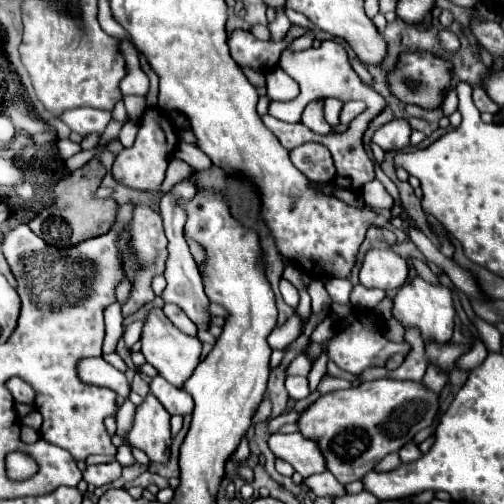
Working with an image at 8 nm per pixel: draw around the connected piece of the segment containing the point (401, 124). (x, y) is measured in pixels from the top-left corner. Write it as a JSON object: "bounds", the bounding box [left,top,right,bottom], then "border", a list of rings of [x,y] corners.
{"bounds":[372,119,412,151],"border":[[[394,119],[376,131],[372,141],[380,145],[384,151],[400,151],[406,147],[406,139],[410,139],[410,133],[412,129],[408,121]]]}

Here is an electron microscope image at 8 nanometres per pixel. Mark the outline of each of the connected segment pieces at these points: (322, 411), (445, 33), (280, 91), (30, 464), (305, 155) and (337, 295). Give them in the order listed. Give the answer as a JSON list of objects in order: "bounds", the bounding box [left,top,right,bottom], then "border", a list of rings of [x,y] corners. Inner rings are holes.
[{"bounds":[298,379,440,485],"border":[[[378,379],[346,391],[322,395],[312,407],[302,411],[298,425],[304,437],[320,445],[328,471],[346,485],[362,479],[380,459],[392,451],[400,451],[418,431],[430,427],[438,409],[440,395],[426,389],[422,383]]]},{"bounds":[438,29,460,51],"border":[[[442,29],[438,37],[440,37],[442,45],[444,45],[446,49],[450,49],[450,51],[454,51],[454,49],[458,49],[458,47],[460,47],[460,41],[458,41],[458,39],[456,39],[456,35],[454,35],[452,31],[448,31],[448,29]]]},{"bounds":[266,67,298,101],"border":[[[272,67],[266,73],[266,89],[272,101],[290,101],[298,95],[298,85],[280,67]]]},{"bounds":[6,451,38,481],"border":[[[12,451],[6,455],[6,473],[12,481],[24,481],[38,473],[38,463],[22,451]]]},{"bounds":[290,143,336,183],"border":[[[306,143],[300,149],[290,151],[290,159],[310,181],[316,183],[332,181],[336,173],[330,151],[318,143]]]},{"bounds":[330,278,353,304],"border":[[[332,278],[330,297],[336,303],[347,304],[350,302],[350,293],[353,285],[348,279]]]}]

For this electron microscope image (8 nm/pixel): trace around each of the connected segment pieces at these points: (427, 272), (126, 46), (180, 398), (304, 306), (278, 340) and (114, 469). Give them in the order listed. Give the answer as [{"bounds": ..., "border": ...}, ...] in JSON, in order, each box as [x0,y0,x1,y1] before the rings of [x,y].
[{"bounds":[411,259,440,284],"border":[[[413,259],[411,265],[416,271],[418,271],[418,274],[427,282],[431,284],[440,283],[436,274],[433,273],[424,262]]]},{"bounds":[120,41,150,97],"border":[[[120,41],[120,49],[124,51],[126,63],[128,63],[128,75],[120,83],[122,95],[142,95],[142,97],[146,97],[150,83],[148,83],[146,73],[140,69],[134,45],[130,45],[130,41]]]},{"bounds":[150,375,194,415],"border":[[[156,375],[150,383],[150,393],[164,405],[164,409],[170,415],[190,415],[194,409],[194,401],[190,397],[190,393],[170,385],[164,377]]]},{"bounds":[296,291,310,329],"border":[[[306,291],[300,293],[300,305],[298,305],[296,313],[302,317],[302,329],[304,329],[304,325],[306,325],[308,319],[310,319],[310,295],[308,295]]]},{"bounds":[268,315,300,351],"border":[[[292,315],[284,325],[276,327],[268,335],[268,345],[270,345],[270,349],[284,351],[298,335],[300,335],[300,319],[298,319],[298,315]]]},{"bounds":[82,461,122,487],"border":[[[118,461],[114,463],[106,463],[106,465],[90,465],[82,471],[82,479],[88,485],[94,487],[102,487],[106,483],[112,483],[114,479],[118,479],[122,473],[122,465],[118,465]]]}]

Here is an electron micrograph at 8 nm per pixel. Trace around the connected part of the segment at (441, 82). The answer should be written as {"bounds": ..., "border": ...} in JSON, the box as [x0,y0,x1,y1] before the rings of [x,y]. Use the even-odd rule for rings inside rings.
{"bounds":[386,51,452,109],"border":[[[428,51],[400,53],[398,63],[394,65],[394,69],[386,73],[386,83],[388,83],[390,93],[398,101],[412,103],[412,105],[418,105],[422,109],[436,109],[444,101],[444,93],[450,87],[450,81],[452,81],[452,63],[448,59],[444,59],[444,57],[436,57],[434,53],[428,53]],[[408,79],[416,79],[420,83],[418,89],[410,89],[406,85]]]}

